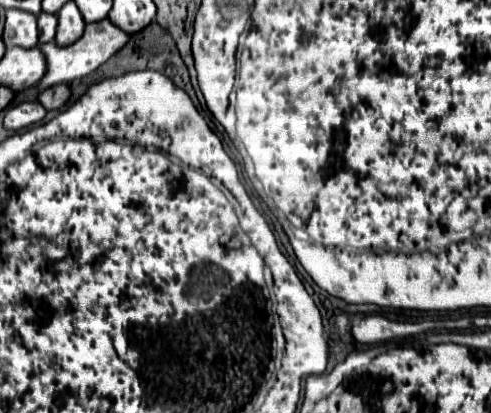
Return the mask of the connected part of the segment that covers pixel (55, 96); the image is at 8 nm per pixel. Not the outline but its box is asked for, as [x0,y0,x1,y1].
[37,84,71,110]

